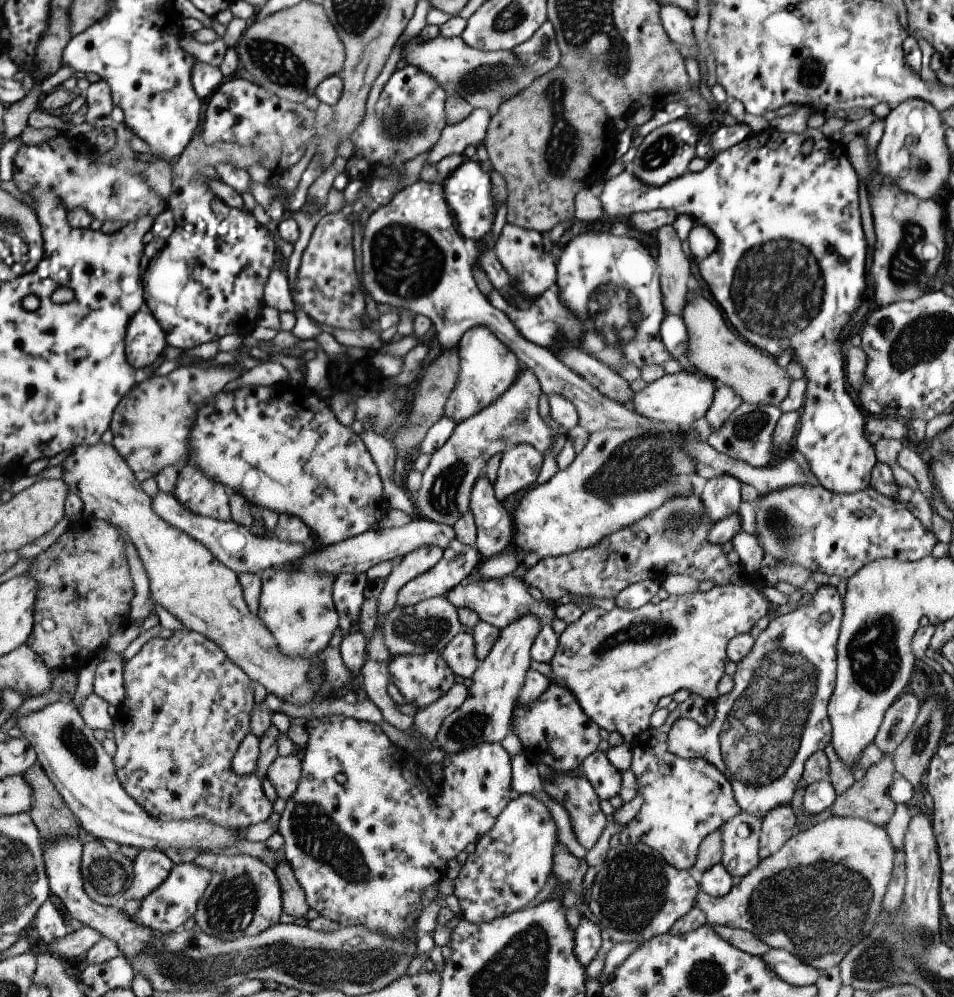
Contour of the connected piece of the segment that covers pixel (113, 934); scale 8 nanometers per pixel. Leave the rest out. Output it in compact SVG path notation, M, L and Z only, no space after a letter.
M60 837L53 843L45 840L44 858L46 859L46 871L50 875L53 893L60 898L73 918L79 920L83 925L100 930L105 937L114 940L122 954L132 961L141 956L141 953L144 953L158 936L161 936L162 932L137 922L132 916L121 910L121 906L101 905L87 894L82 873L83 851L84 845L77 840L77 837Z

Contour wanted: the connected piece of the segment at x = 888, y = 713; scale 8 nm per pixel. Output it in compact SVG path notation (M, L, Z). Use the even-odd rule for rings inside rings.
M902 693L884 710L873 742L883 754L891 754L911 730L920 702L913 693Z

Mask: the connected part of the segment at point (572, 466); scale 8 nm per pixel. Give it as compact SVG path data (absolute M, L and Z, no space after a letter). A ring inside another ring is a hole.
M652 422L649 429L644 426L630 429L603 429L590 433L588 441L573 461L535 488L527 490L518 502L513 516L510 516L494 495L492 484L483 473L471 485L468 510L472 512L476 526L474 548L479 556L490 559L508 549L518 550L521 556L533 552L538 559L566 555L574 550L593 546L598 540L613 531L633 527L635 522L654 511L662 502L675 495L691 493L691 476L694 462L684 450L682 430L675 425Z

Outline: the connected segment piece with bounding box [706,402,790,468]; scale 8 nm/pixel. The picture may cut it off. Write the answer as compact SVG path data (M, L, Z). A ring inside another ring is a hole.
M742 402L719 430L712 430L706 443L716 451L742 460L752 467L767 467L776 463L784 453L790 453L789 449L776 450L776 446L772 443L772 432L779 416L781 416L781 412L777 407L750 405Z

